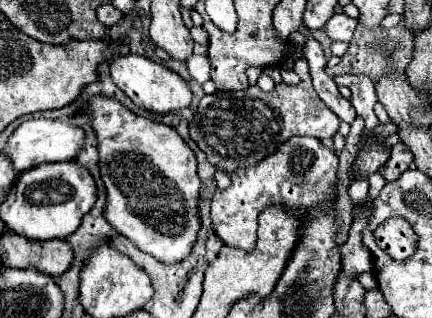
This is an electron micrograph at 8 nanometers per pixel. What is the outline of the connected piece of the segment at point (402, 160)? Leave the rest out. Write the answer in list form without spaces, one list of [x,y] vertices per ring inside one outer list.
[[[397,142],[397,144],[391,148],[391,158],[385,162],[385,166],[379,170],[379,174],[381,174],[387,182],[397,180],[397,178],[408,169],[413,160],[414,156],[410,149],[403,144],[403,142]]]

